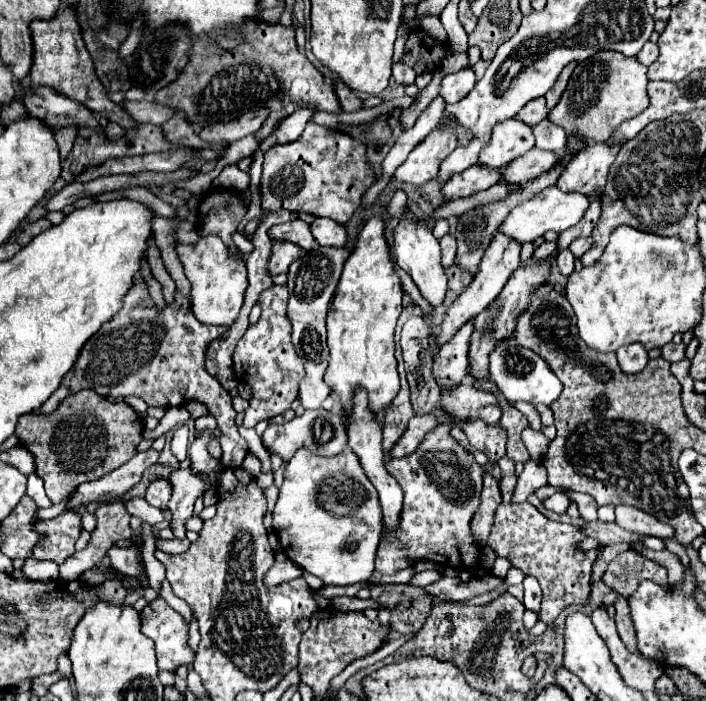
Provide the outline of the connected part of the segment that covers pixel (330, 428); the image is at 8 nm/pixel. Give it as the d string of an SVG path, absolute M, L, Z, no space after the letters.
M324 408L318 410L306 410L302 416L294 416L286 424L270 424L266 432L262 434L262 444L270 454L280 456L284 462L288 462L296 450L308 448L312 454L318 456L336 456L342 452L344 444L348 442L344 418L340 412L328 412Z

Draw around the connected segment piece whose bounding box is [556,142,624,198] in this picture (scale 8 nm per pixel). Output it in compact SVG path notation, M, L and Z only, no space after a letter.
M624 142L620 144L590 144L586 148L582 148L580 152L576 152L576 156L566 164L566 168L562 170L556 186L560 190L576 190L576 192L584 192L586 196L596 196L600 198L602 192L604 192L604 184L606 184L606 178L608 178L608 170L612 166L612 162L616 160L616 154L620 152L620 148L624 146Z

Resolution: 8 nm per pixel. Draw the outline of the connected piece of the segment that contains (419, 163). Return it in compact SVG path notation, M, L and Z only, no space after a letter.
M438 128L430 132L406 158L406 162L394 172L394 180L422 186L436 178L440 162L456 148L456 132Z

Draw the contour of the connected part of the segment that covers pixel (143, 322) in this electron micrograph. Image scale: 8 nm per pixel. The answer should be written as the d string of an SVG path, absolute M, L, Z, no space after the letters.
M140 280L138 284L134 284L128 294L122 300L122 308L120 312L108 320L108 324L104 324L80 350L78 360L74 362L74 368L68 370L68 374L62 378L62 384L56 388L56 392L44 402L42 410L34 410L36 414L52 414L58 404L70 396L76 394L84 388L92 388L94 392L98 392L100 396L108 396L108 398L118 398L118 396L138 396L142 398L148 406L160 406L160 408L172 408L172 406L182 406L188 400L200 400L208 406L210 414L218 420L220 432L224 438L220 438L222 444L222 462L226 466L240 466L242 460L248 454L248 444L246 440L238 434L238 426L234 424L236 418L236 410L232 408L232 396L204 370L204 350L208 346L210 340L222 336L228 328L216 328L216 326L206 326L200 324L192 312L190 312L190 298L176 294L176 302L170 306L164 306L162 312L158 312L154 300L148 294L148 286L144 284L144 280Z

